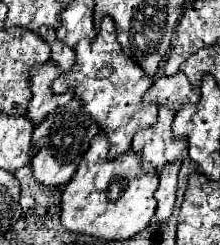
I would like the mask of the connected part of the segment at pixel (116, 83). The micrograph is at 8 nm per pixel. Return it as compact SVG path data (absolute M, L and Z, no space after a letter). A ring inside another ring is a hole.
M109 16L103 18L97 36L91 42L77 44L75 50L75 64L53 82L53 92L63 94L69 88L75 88L75 94L83 102L83 110L91 114L91 118L99 122L99 128L107 134L109 158L117 158L131 148L131 140L137 130L149 128L157 120L157 104L143 104L143 94L151 88L155 78L145 76L145 72L137 68L137 62L121 52L121 44L117 44L115 36L115 24Z

